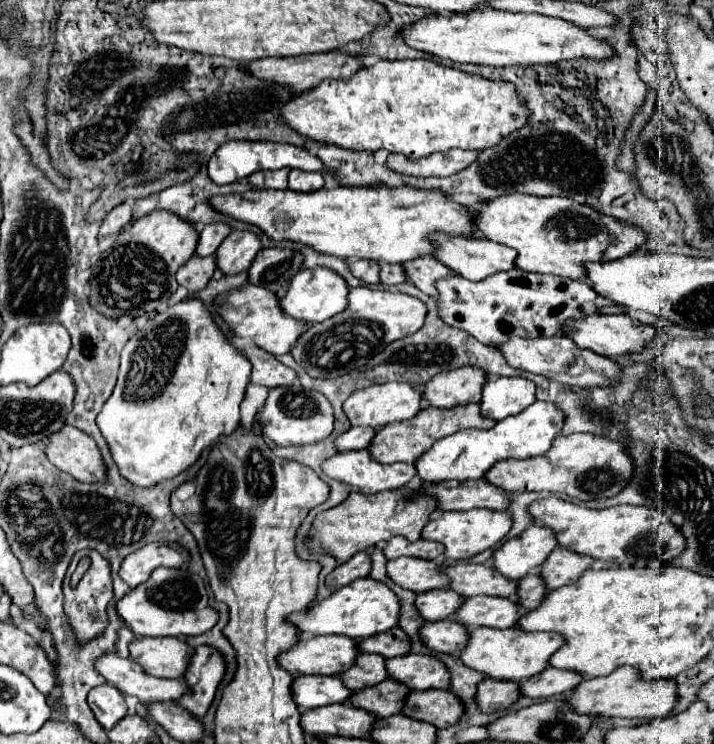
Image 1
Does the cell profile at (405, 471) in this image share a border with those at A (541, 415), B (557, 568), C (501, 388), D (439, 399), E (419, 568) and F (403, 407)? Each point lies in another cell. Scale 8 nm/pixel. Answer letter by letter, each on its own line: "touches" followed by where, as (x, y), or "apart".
A: touches (416, 470)
B: apart
C: apart
D: apart
E: apart
F: apart

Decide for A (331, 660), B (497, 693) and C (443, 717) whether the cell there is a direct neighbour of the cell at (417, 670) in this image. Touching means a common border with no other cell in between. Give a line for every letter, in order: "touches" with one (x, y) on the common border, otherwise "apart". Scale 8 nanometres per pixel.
A: apart
B: apart
C: touches (428, 689)

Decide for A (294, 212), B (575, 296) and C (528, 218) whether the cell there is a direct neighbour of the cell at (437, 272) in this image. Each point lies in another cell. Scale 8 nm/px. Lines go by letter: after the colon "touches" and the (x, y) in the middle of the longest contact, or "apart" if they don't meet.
A: touches (416, 257)
B: touches (437, 280)
C: apart

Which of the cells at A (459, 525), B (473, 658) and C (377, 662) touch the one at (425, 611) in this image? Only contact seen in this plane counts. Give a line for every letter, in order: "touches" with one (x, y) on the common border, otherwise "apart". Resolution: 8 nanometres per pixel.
A: apart
B: apart
C: apart

